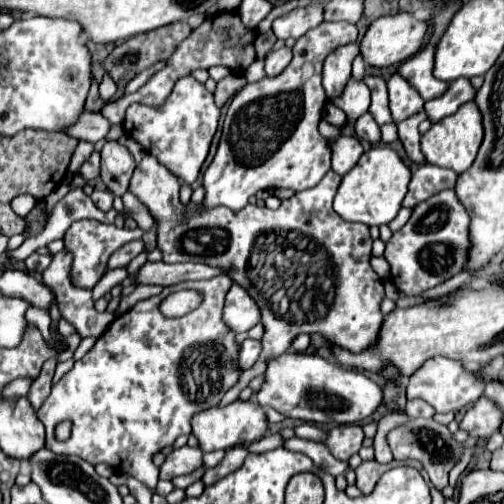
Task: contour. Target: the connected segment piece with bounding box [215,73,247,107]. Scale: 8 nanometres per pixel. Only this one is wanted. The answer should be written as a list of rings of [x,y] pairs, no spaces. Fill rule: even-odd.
[[[229,73],[227,77],[223,77],[219,83],[217,83],[217,89],[215,89],[215,105],[217,107],[223,107],[239,89],[243,89],[247,85],[247,79],[243,75],[235,75],[235,73]]]

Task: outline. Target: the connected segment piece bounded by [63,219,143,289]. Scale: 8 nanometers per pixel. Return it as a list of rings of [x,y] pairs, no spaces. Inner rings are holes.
[[[81,219],[75,221],[63,235],[63,243],[67,247],[67,251],[73,253],[73,263],[71,263],[71,283],[75,287],[81,289],[93,289],[95,283],[103,277],[103,273],[107,271],[107,261],[111,257],[111,253],[115,253],[119,247],[123,247],[129,241],[141,239],[143,231],[137,227],[133,231],[129,229],[117,229],[115,225],[105,225],[99,223],[95,219]]]

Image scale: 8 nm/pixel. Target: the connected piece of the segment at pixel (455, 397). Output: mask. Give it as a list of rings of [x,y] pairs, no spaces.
[[[433,357],[433,359],[427,359],[407,379],[407,399],[423,399],[437,413],[447,413],[447,411],[459,411],[461,407],[475,403],[483,395],[483,387],[485,387],[485,381],[479,379],[475,373],[467,373],[461,363],[451,361],[447,357]]]

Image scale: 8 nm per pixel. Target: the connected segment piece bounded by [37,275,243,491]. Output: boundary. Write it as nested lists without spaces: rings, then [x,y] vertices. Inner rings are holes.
[[[217,275],[217,277],[207,279],[207,281],[183,281],[183,283],[179,283],[179,285],[165,287],[161,295],[149,297],[149,299],[145,299],[145,301],[139,301],[135,307],[131,307],[129,311],[125,311],[123,315],[119,315],[119,317],[109,325],[109,329],[97,339],[97,343],[93,345],[93,349],[91,349],[83,359],[75,361],[75,367],[73,367],[67,375],[63,375],[63,377],[53,385],[51,395],[45,399],[45,403],[43,403],[41,409],[37,411],[37,417],[41,419],[41,423],[43,423],[45,429],[47,429],[47,445],[45,445],[45,447],[51,449],[53,453],[59,453],[59,455],[77,455],[77,457],[89,461],[91,465],[107,463],[107,465],[111,465],[117,473],[127,473],[127,475],[135,477],[137,481],[141,481],[143,485],[147,485],[151,491],[155,491],[157,477],[159,477],[159,469],[153,465],[151,457],[153,457],[157,451],[161,451],[163,447],[173,445],[173,441],[175,441],[179,435],[189,435],[189,433],[191,433],[191,417],[193,417],[195,413],[201,413],[201,411],[209,409],[209,407],[215,407],[215,405],[221,401],[221,397],[239,381],[239,377],[241,377],[241,373],[243,373],[243,369],[239,367],[239,343],[235,341],[235,333],[231,333],[231,329],[227,329],[227,325],[225,325],[223,319],[221,319],[221,317],[223,317],[223,301],[225,301],[227,289],[229,289],[231,285],[233,285],[233,281],[231,281],[231,277],[227,277],[227,275]],[[179,289],[195,289],[195,291],[199,291],[199,293],[203,295],[201,305],[199,305],[195,311],[191,311],[191,313],[187,313],[187,315],[183,315],[183,317],[167,319],[167,317],[161,315],[159,305],[161,305],[161,301],[163,301],[169,293],[175,293],[175,291],[179,291]],[[61,421],[71,421],[71,435],[69,435],[67,441],[59,441],[59,439],[55,437],[55,425],[61,423]]]

